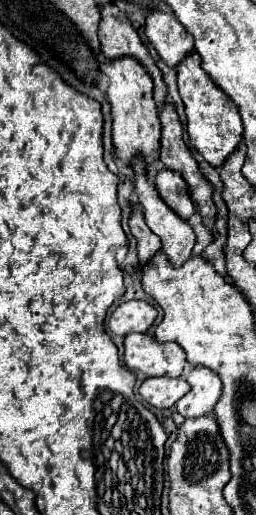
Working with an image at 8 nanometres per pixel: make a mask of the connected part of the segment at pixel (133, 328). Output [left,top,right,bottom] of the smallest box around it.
[108,300,156,336]

